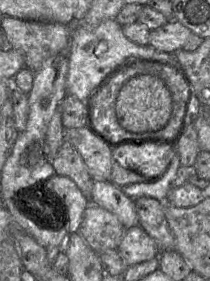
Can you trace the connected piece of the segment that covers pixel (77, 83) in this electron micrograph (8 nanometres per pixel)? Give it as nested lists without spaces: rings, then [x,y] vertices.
[[[116,19],[105,20],[96,27],[78,27],[71,32],[68,48],[69,70],[67,92],[87,103],[92,93],[104,77],[118,64],[136,57],[150,57],[166,62],[171,67],[178,67],[174,54],[160,52],[153,47],[140,46],[127,39],[123,27]]]

